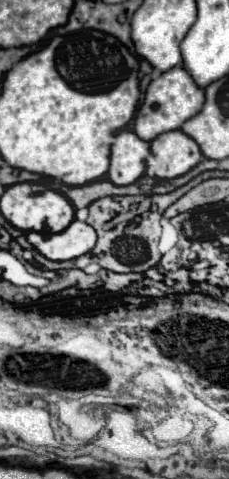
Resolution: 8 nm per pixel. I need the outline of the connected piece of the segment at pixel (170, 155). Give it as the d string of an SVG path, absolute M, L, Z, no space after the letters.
M168 131L152 141L152 159L146 175L156 179L174 179L188 173L202 161L202 151L194 139L182 131Z

